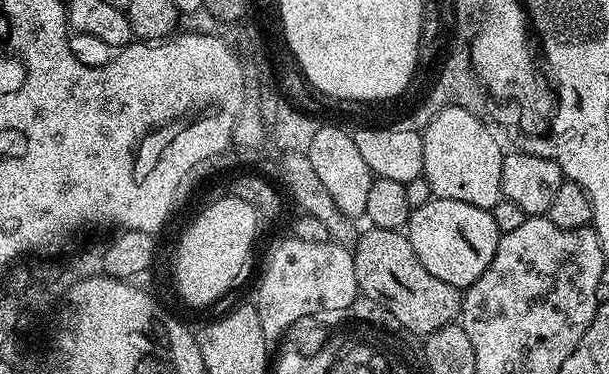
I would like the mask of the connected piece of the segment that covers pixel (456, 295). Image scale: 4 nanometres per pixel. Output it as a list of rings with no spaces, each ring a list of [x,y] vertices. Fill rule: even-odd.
[[[371,227],[365,228],[365,230],[365,233],[360,237],[360,242],[358,242],[359,237],[355,242],[352,254],[356,283],[364,285],[364,289],[368,291],[384,293],[394,303],[400,303],[400,305],[404,303],[402,309],[406,305],[422,301],[422,315],[436,317],[436,325],[440,329],[453,324],[460,315],[461,290],[456,289],[450,283],[442,283],[442,279],[434,279],[434,275],[430,275],[430,271],[426,271],[426,267],[422,267],[418,255],[414,255],[414,247],[410,247],[408,238],[403,232],[395,229],[374,229]]]

